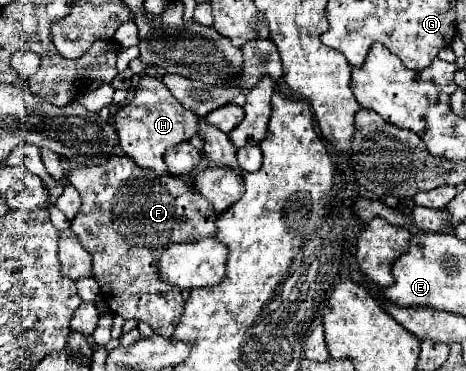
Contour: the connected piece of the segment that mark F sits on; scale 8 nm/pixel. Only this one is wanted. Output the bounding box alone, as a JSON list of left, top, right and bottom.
[68,156,216,336]

